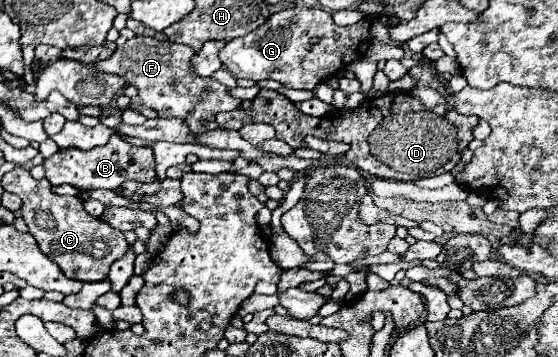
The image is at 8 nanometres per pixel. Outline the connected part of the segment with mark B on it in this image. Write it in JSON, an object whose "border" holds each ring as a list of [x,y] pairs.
{"border":[[[114,133],[110,141],[102,147],[94,147],[90,151],[82,149],[58,149],[52,157],[44,161],[46,167],[46,179],[52,185],[74,185],[80,191],[92,191],[92,189],[118,189],[124,181],[136,179],[142,183],[154,183],[156,177],[156,161],[150,147],[136,147],[126,141],[122,133]]]}

